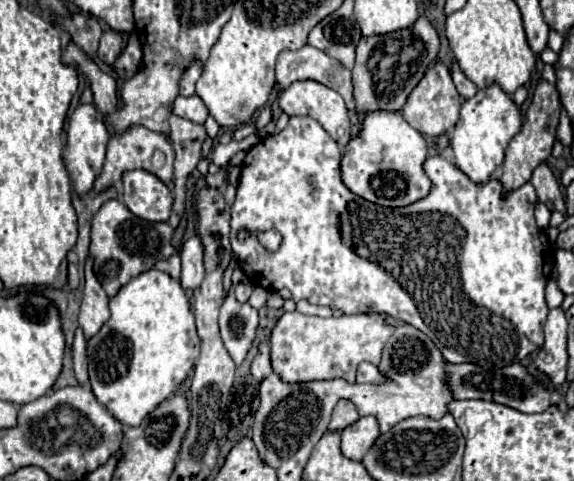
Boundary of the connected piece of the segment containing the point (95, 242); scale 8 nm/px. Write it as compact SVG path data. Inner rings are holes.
M120 200L104 202L92 218L90 254L94 260L94 274L106 290L106 294L110 298L116 296L120 288L130 282L130 278L136 278L140 272L154 268L154 264L160 258L168 258L170 254L178 252L184 234L184 224L186 216L182 218L182 224L176 230L172 230L166 222L148 222L134 216Z

